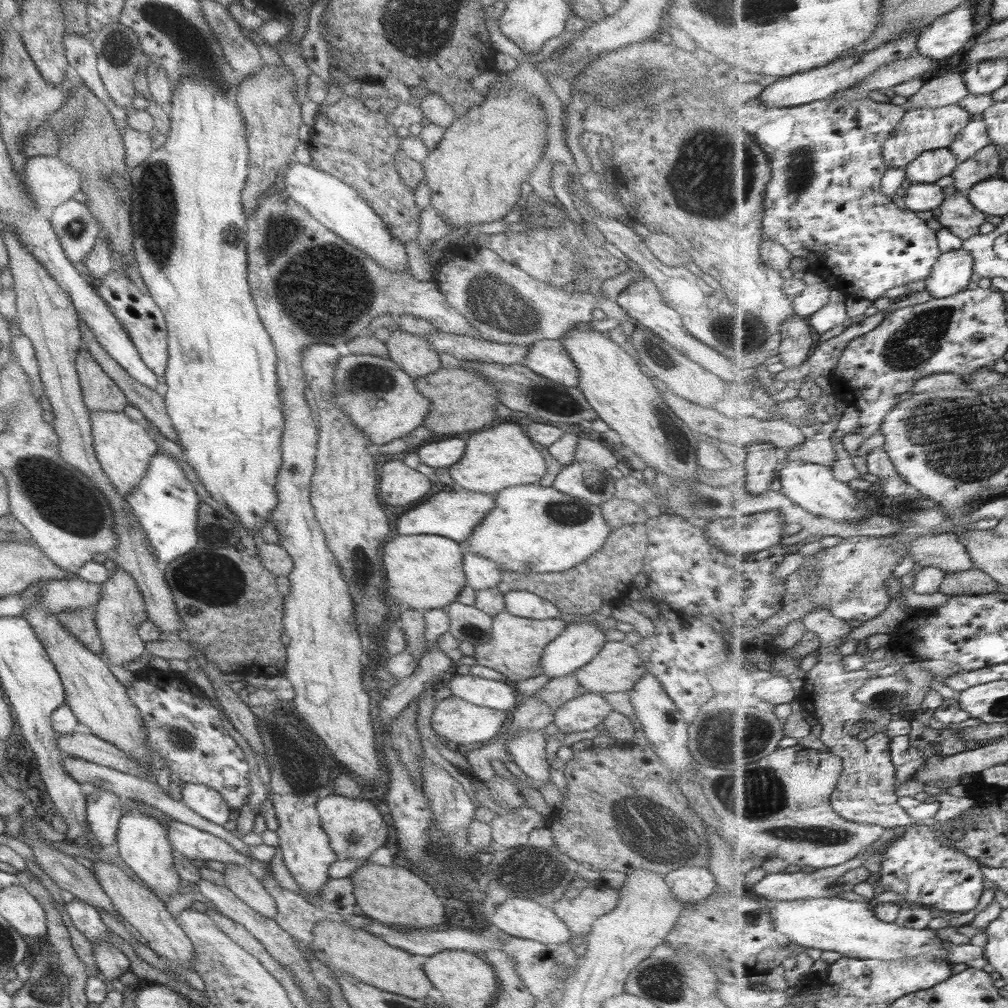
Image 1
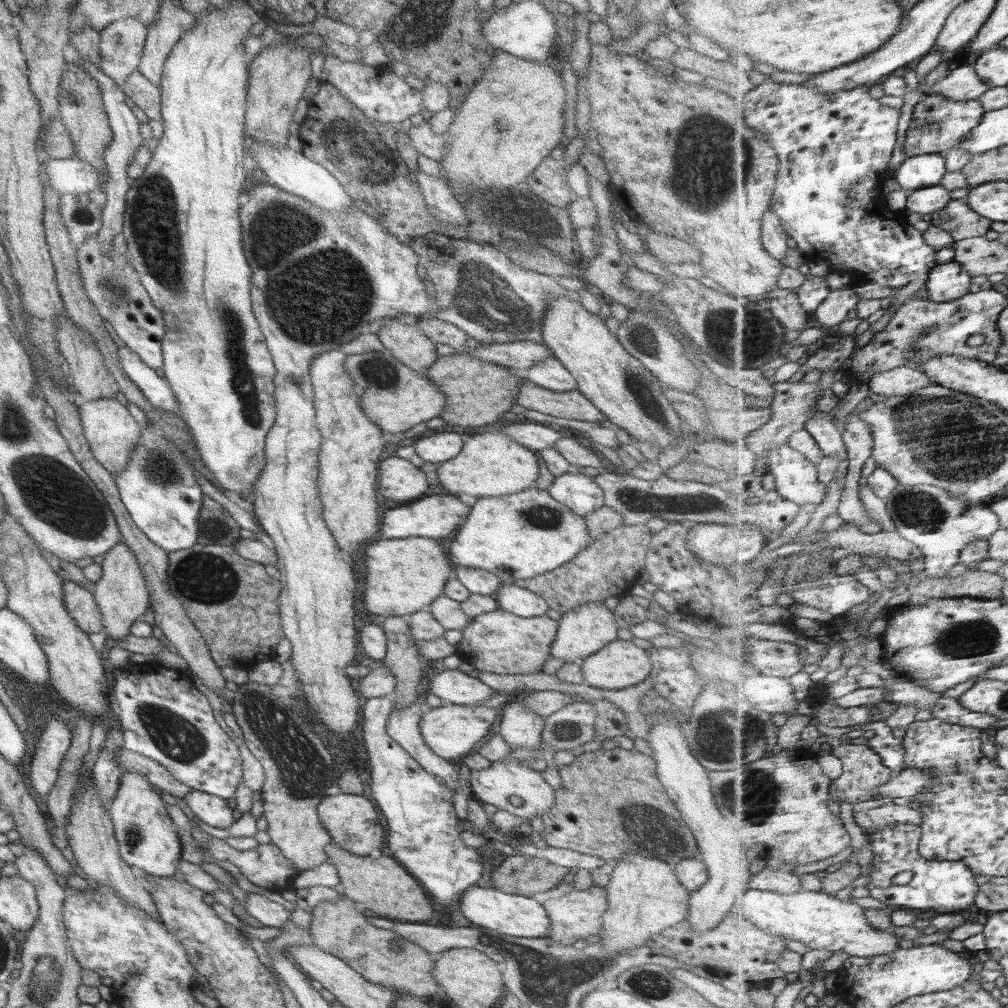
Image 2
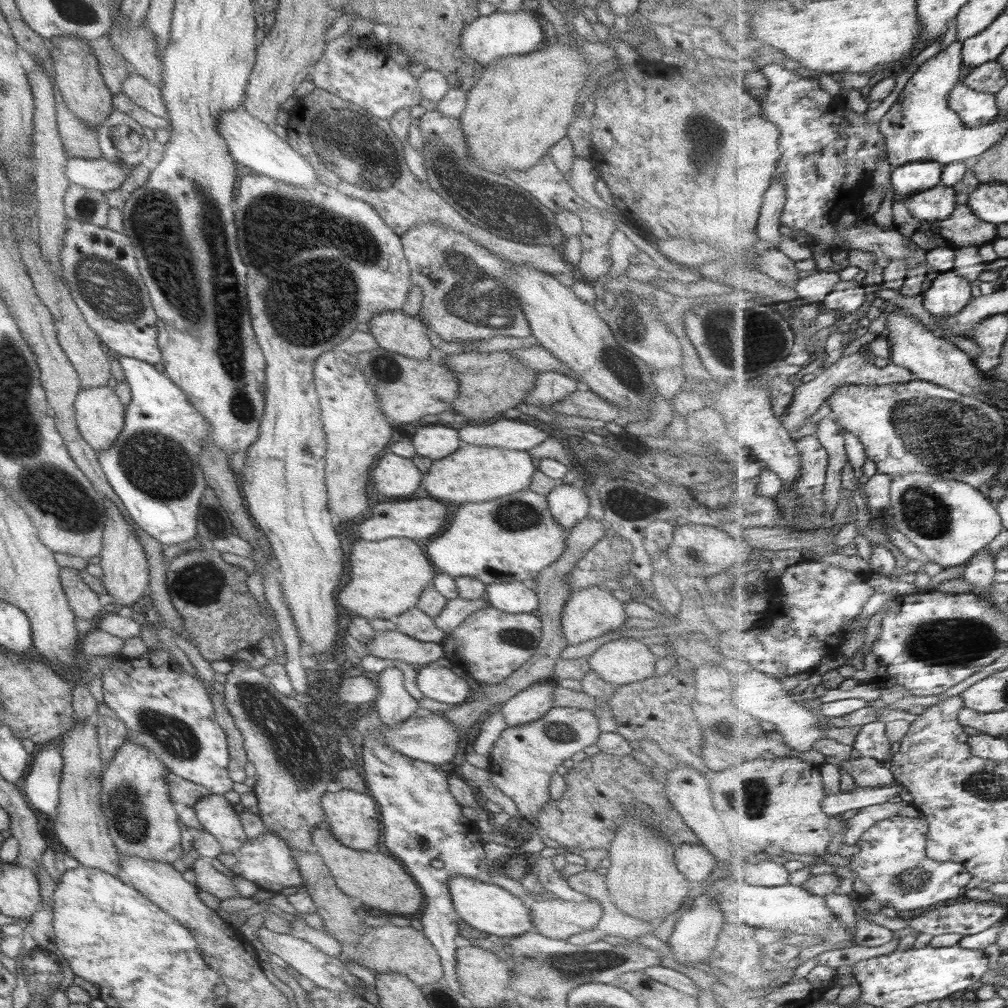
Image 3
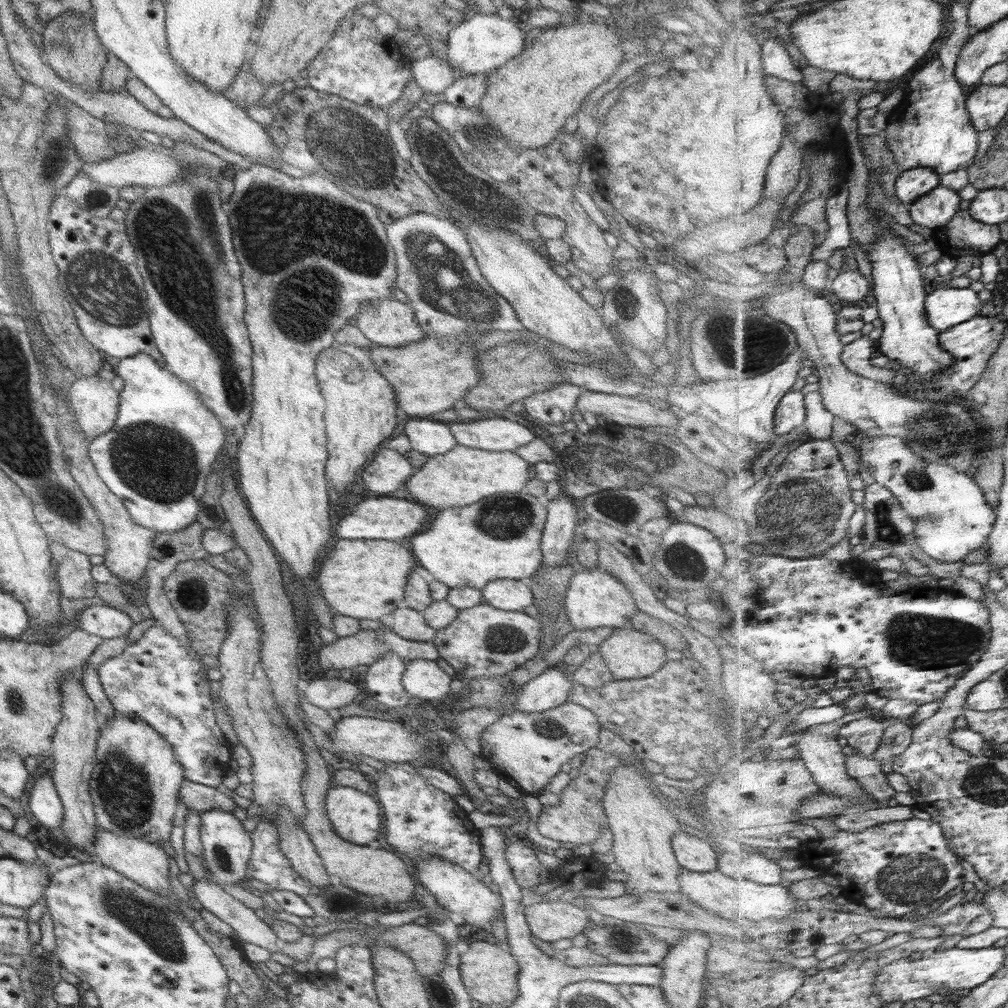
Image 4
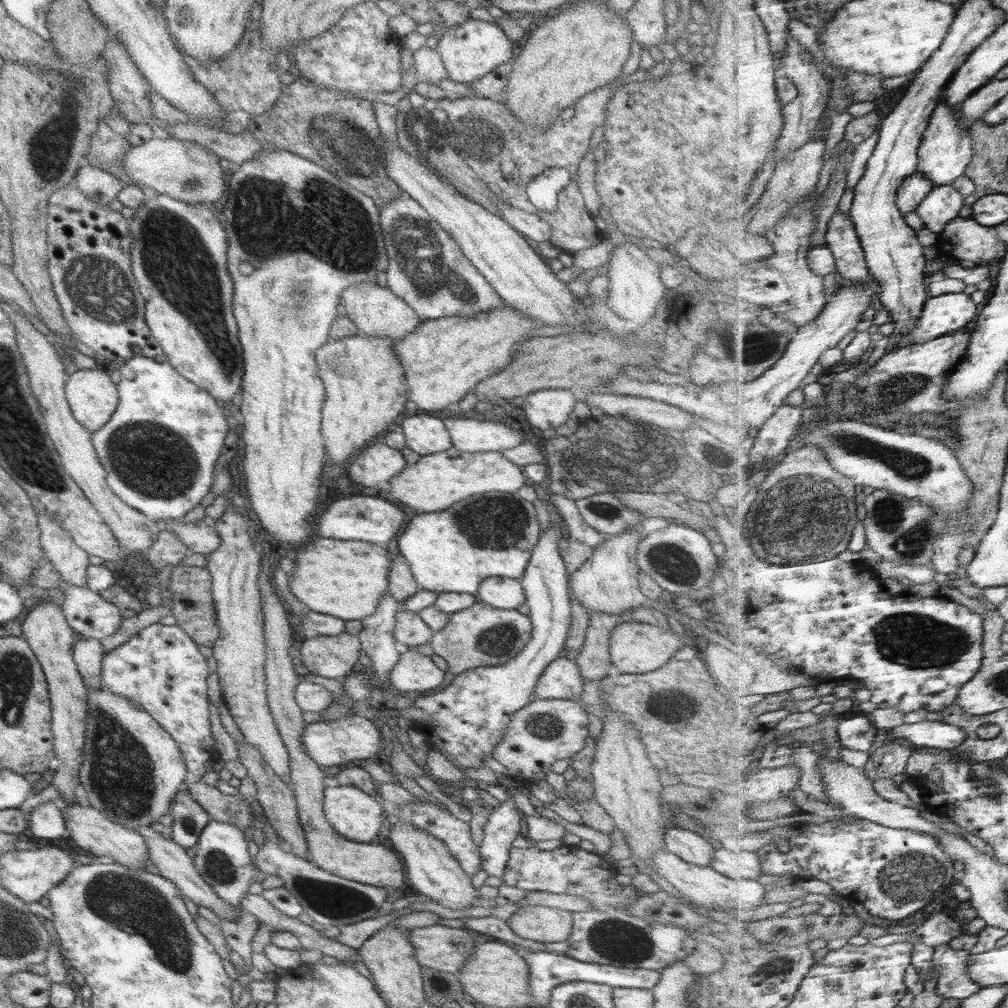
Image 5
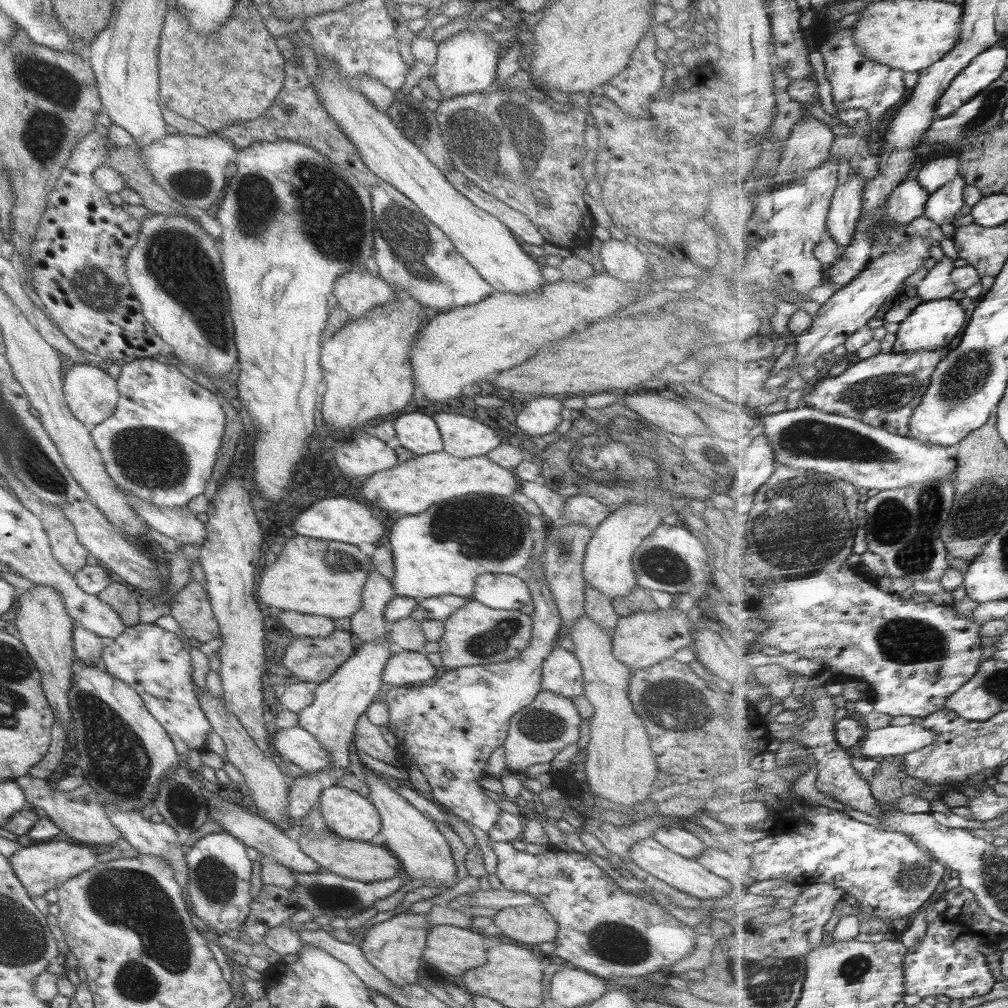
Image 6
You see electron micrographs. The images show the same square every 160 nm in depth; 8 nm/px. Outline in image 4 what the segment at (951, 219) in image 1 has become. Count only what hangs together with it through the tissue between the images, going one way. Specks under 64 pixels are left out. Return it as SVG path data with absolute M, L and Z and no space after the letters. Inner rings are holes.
M960 210L950 224L934 231L938 246L953 257L977 256L993 252L1002 243L998 225L975 220L968 210Z

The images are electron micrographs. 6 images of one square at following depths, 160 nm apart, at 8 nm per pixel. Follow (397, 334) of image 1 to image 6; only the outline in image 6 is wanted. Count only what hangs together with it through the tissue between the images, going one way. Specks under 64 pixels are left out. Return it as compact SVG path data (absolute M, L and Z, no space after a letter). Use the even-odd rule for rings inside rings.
M363 267L354 268L338 276L332 286L332 295L350 320L361 318L372 308L396 300L392 288Z

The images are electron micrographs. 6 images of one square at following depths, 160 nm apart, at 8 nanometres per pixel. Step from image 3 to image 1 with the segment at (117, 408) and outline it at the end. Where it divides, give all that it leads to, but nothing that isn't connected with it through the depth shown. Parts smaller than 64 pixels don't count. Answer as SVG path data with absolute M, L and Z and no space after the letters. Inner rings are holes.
M124 412L89 413L91 426L91 446L101 472L111 484L111 488L121 497L127 497L139 485L145 475L149 459L159 451L159 447L144 430L141 422L129 419Z

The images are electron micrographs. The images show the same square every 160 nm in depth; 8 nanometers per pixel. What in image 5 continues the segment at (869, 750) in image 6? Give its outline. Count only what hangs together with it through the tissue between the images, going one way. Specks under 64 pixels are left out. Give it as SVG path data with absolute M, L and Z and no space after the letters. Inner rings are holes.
M919 721L891 728L888 737L902 740L917 749L943 749L953 751L966 742L968 732L960 726L939 721Z

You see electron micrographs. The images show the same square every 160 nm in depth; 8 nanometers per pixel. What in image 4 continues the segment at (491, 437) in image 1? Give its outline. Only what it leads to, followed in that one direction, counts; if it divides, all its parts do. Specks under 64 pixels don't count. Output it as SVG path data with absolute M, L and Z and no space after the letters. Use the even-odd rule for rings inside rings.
M455 446L449 452L441 454L441 456L431 456L419 468L415 469L411 476L405 482L405 491L413 496L413 500L421 506L427 508L447 508L447 506L467 506L473 504L477 500L482 500L485 496L489 497L493 494L519 493L523 490L524 485L530 480L530 466L511 452L486 452L479 451L477 448L465 448L465 446Z

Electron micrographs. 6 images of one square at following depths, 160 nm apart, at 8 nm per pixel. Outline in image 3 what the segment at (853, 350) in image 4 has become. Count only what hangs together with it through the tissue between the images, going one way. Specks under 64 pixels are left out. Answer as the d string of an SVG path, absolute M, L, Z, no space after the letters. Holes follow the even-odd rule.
M858 350L856 353L840 357L827 369L820 371L818 376L812 381L802 383L796 388L794 399L787 409L787 416L782 420L783 427L789 432L794 432L805 425L807 420L819 410L819 406L823 406L825 401L844 384L866 384L867 386L885 386L886 384L903 384L915 380L915 373L908 368L897 366L895 363L888 364L885 367L877 367L865 359L865 351Z

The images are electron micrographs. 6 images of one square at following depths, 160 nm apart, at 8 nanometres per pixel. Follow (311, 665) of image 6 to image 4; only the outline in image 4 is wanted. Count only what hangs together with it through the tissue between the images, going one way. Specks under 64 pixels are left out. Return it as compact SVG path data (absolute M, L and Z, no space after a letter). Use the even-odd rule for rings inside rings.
M369 629L367 631L359 630L351 636L337 637L335 642L324 644L321 649L317 651L317 660L319 667L325 671L328 669L354 669L355 666L359 666L359 664L363 664L363 666L373 664L373 662L380 658L385 652L392 652L392 654L400 658L405 664L417 659L435 661L436 658L440 657L435 645L430 642L405 640L405 638L401 638L397 636L397 634L393 634L393 632L385 631L379 634L376 633L375 630Z

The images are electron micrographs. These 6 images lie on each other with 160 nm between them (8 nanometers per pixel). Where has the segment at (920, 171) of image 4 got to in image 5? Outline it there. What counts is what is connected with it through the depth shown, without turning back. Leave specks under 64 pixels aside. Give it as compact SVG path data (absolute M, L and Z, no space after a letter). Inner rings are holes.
M921 171L908 176L898 190L898 207L903 213L916 212L917 207L925 200L936 184Z

